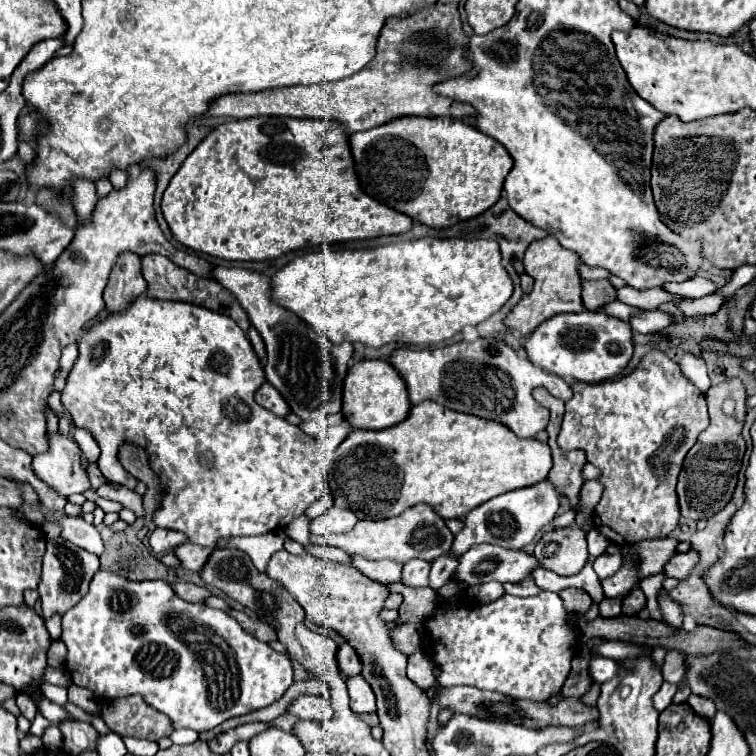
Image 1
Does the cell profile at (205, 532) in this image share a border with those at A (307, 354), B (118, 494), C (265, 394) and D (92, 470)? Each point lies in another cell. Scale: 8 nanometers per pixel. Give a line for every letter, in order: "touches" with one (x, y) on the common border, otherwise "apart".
A: touches (264, 372)
B: touches (125, 487)
C: touches (265, 407)
D: touches (101, 472)

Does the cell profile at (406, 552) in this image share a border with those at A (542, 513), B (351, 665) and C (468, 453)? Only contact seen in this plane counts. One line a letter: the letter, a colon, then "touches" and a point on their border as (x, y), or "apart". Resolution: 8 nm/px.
A: touches (451, 543)
B: apart
C: touches (405, 510)

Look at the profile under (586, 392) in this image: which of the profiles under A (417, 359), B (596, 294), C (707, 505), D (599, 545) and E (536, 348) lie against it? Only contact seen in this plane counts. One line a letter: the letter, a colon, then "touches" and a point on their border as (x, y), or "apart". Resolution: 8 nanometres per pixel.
A: touches (572, 392)
B: apart
C: touches (687, 454)
D: touches (601, 534)
E: touches (593, 383)

